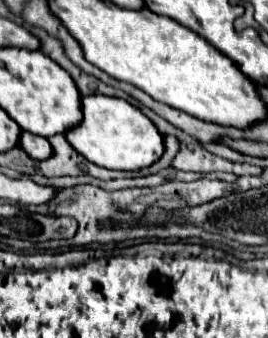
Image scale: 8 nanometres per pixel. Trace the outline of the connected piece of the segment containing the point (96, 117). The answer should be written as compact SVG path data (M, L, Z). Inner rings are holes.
M99 93L87 95L81 99L83 119L79 125L71 127L65 137L69 145L83 155L87 161L105 167L105 169L123 169L135 171L149 167L155 163L163 153L163 135L157 127L129 101L105 97Z

